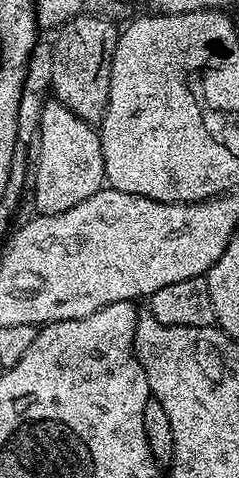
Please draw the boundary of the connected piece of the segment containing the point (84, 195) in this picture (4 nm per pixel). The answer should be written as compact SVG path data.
M60 101L45 103L38 128L40 136L39 171L32 189L38 214L68 212L80 200L88 200L106 182L106 169L102 155L99 131Z

